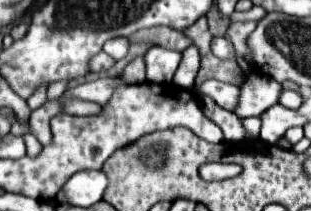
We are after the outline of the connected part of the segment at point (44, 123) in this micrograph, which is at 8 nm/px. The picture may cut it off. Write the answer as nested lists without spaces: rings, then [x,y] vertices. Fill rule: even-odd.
[[[61,99],[51,101],[51,103],[47,103],[47,105],[41,105],[39,109],[35,109],[35,111],[31,113],[31,119],[29,119],[31,133],[39,139],[39,143],[43,146],[52,140],[52,134],[51,131],[49,131],[49,119],[59,113],[59,111],[57,111],[57,103],[59,103],[59,101],[61,101]]]

